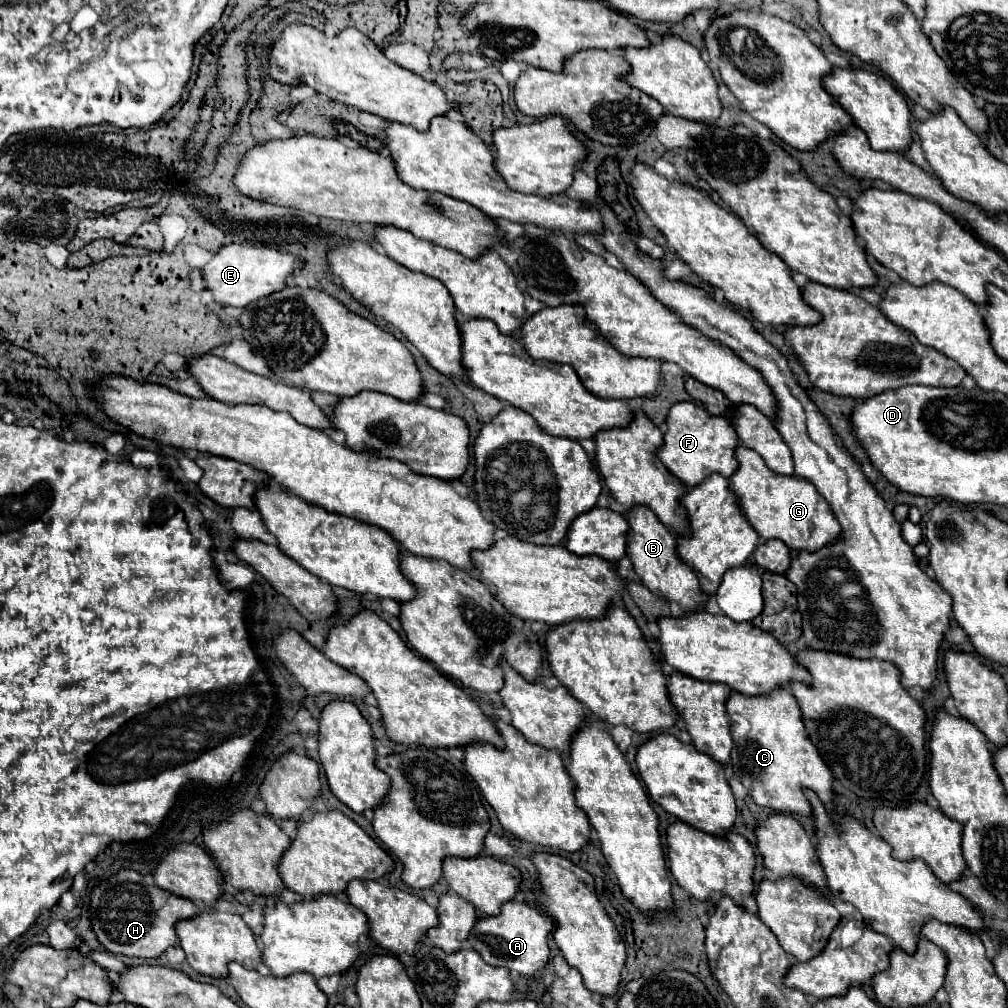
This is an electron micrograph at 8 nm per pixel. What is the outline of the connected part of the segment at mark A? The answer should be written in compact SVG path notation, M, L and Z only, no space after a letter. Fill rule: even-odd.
M509 900L501 906L501 914L497 916L481 916L473 930L469 932L469 944L479 956L491 966L503 966L511 972L519 972L521 976L533 976L537 970L545 966L549 960L549 946L547 936L553 928L553 920L531 908L525 902Z

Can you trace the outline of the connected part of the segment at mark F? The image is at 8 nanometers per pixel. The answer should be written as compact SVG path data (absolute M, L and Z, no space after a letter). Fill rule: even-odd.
M679 402L669 410L667 432L663 434L663 444L657 450L657 458L685 486L693 488L715 472L725 478L733 476L737 470L737 460L733 454L737 444L737 434L727 418L711 416L707 410L695 406L693 402Z

